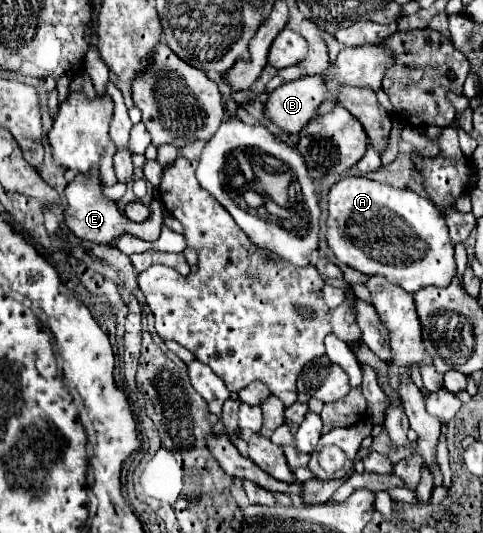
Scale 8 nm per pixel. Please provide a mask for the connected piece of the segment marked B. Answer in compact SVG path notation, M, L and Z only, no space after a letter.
M322 74L304 76L276 88L266 102L264 114L288 134L300 132L306 122L316 118L318 106L326 98L326 82Z

